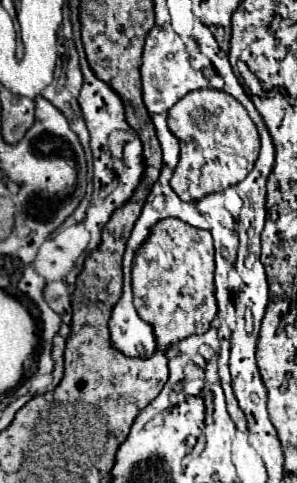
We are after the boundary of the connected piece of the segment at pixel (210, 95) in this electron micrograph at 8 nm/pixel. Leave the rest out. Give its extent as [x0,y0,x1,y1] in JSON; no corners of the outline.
[168,88,260,202]

